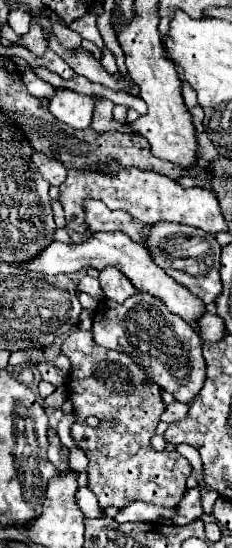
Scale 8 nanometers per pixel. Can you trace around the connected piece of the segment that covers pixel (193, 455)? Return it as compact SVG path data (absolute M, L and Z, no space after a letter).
M183 443L177 446L177 451L189 460L195 472L199 474L202 473L202 460L197 449L193 448L188 444Z

